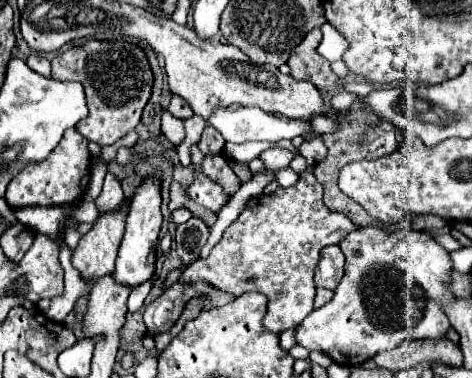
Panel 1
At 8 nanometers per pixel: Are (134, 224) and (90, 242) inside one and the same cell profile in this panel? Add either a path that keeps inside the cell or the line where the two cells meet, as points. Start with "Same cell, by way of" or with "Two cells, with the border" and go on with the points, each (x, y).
Two cells, with the border (111, 274), (114, 271), (116, 258), (119, 252), (119, 247), (124, 235), (125, 219), (127, 218), (128, 210)

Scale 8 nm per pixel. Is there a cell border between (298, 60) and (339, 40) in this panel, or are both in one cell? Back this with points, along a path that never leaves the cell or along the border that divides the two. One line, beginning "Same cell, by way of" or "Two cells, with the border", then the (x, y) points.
Two cells, with the border (321, 28), (322, 41), (321, 44), (318, 46), (317, 51), (319, 52), (319, 55), (322, 55), (325, 59), (327, 59), (327, 61), (330, 62)

